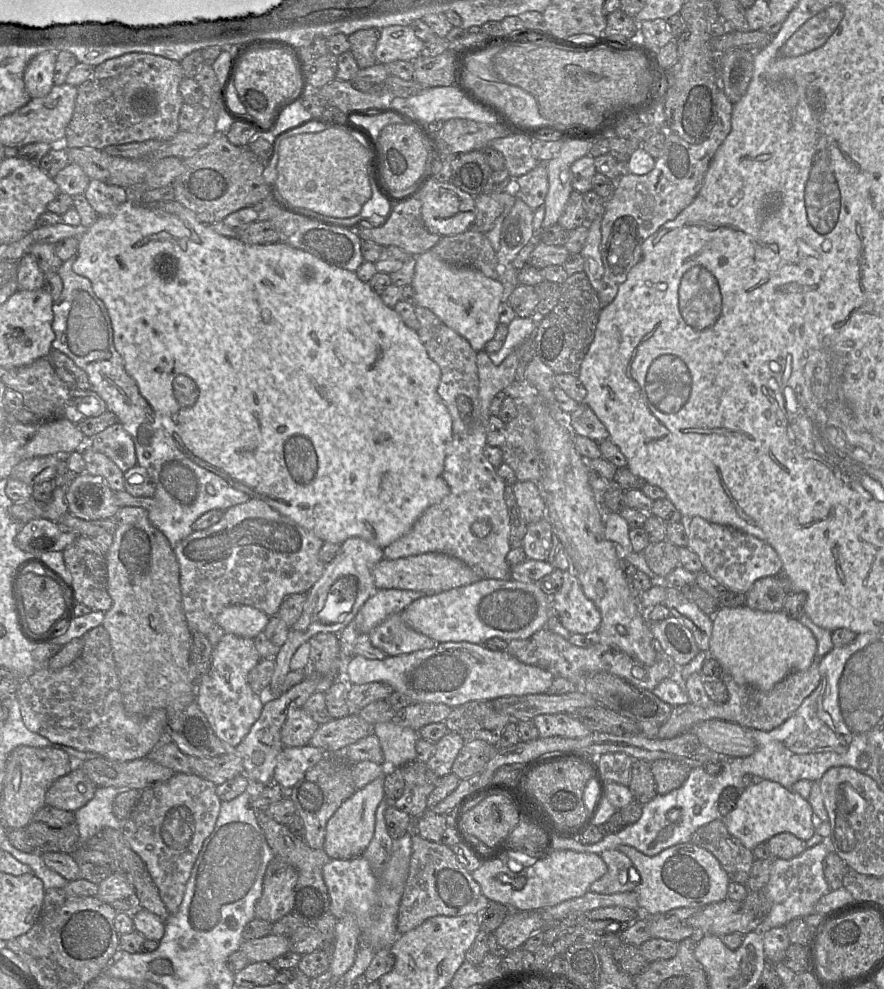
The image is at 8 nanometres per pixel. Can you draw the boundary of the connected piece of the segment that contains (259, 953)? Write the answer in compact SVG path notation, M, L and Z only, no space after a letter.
M270 934L259 939L244 940L239 950L251 963L271 962L289 952L289 936Z

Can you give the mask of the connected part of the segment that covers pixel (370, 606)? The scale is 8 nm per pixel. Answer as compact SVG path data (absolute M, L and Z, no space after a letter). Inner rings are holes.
M376 588L357 613L354 622L360 633L369 633L388 616L402 612L423 595L421 591Z

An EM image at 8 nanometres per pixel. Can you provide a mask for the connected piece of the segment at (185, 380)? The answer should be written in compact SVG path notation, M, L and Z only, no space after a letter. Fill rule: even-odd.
M130 197L120 205L113 215L99 216L96 222L87 228L78 240L77 258L73 264L73 271L91 281L93 291L103 301L108 310L113 327L114 345L124 360L126 371L136 381L141 395L149 402L157 418L174 438L179 449L194 462L220 475L231 486L246 493L250 498L266 502L285 517L313 532L323 542L338 545L348 538L359 537L383 549L405 535L427 508L439 503L449 494L450 489L443 479L442 473L445 458L453 440L453 431L450 412L438 393L441 369L429 357L417 331L407 327L399 314L393 308L386 306L381 296L373 291L369 283L361 281L356 272L330 265L308 252L285 243L246 244L237 237L220 235L210 225L200 222L191 210L183 207L175 200L166 203L143 204L136 203Z

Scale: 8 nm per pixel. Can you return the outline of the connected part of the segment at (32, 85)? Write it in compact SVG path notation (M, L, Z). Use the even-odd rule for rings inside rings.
M43 53L34 57L24 73L24 82L31 99L47 96L54 86L54 70L57 56Z

